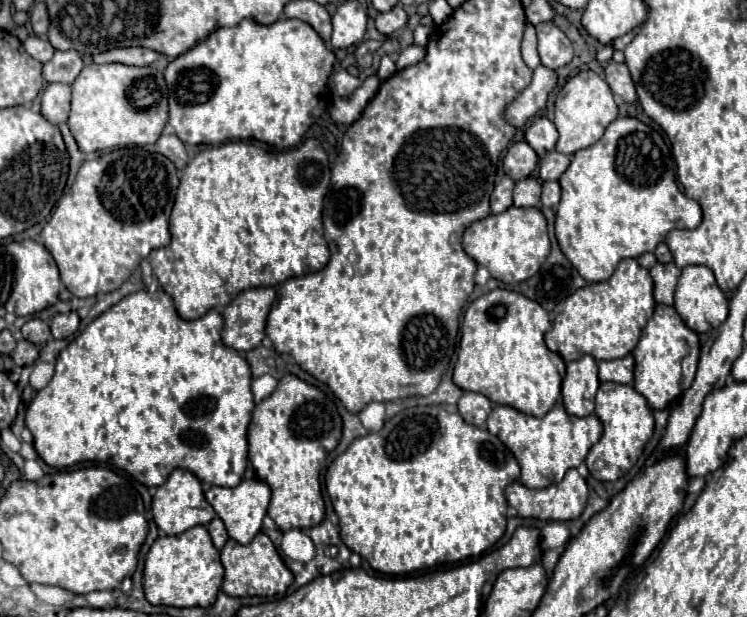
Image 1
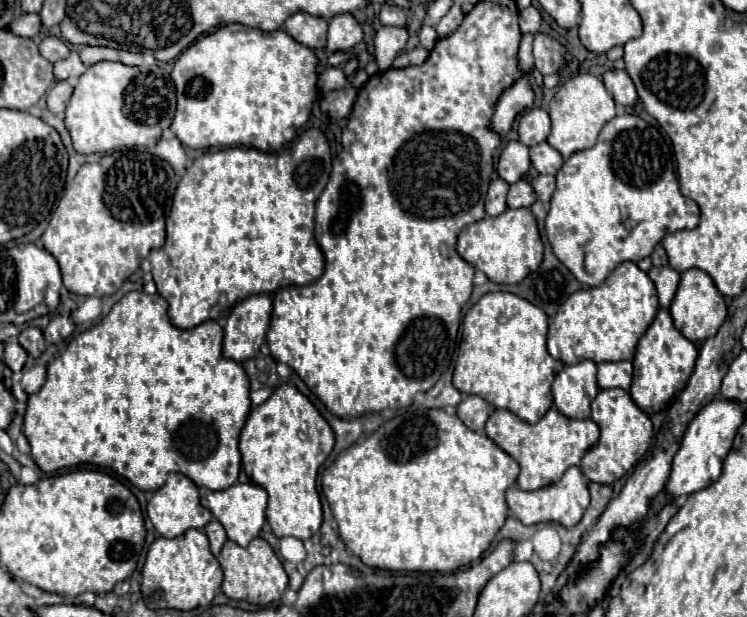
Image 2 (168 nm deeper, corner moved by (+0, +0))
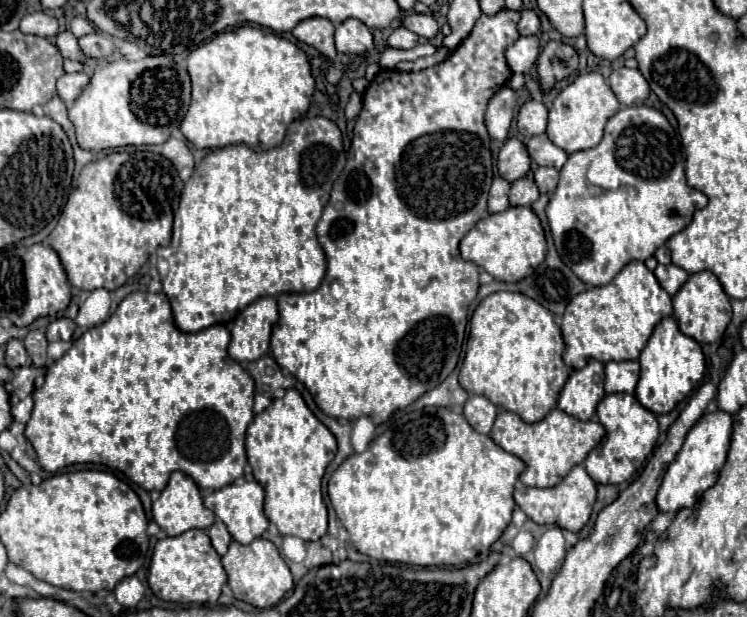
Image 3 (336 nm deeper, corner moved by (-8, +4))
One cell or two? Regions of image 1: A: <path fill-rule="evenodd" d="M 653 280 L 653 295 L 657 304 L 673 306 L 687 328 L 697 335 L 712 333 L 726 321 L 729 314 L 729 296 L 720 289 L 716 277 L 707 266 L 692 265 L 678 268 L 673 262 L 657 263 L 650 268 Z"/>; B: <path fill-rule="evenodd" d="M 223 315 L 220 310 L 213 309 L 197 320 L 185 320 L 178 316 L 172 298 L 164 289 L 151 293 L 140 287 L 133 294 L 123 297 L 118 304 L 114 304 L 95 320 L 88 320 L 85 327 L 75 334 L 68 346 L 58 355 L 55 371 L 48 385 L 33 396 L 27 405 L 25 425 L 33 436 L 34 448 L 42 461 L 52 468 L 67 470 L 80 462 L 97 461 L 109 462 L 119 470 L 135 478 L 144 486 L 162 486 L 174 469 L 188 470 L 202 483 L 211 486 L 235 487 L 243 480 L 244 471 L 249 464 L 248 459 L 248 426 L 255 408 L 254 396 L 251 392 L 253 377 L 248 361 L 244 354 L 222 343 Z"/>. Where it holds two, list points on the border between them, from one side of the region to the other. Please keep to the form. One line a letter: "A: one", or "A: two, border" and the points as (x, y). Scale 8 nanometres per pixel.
A: two, border (681, 269), (675, 285), (673, 305)
B: one

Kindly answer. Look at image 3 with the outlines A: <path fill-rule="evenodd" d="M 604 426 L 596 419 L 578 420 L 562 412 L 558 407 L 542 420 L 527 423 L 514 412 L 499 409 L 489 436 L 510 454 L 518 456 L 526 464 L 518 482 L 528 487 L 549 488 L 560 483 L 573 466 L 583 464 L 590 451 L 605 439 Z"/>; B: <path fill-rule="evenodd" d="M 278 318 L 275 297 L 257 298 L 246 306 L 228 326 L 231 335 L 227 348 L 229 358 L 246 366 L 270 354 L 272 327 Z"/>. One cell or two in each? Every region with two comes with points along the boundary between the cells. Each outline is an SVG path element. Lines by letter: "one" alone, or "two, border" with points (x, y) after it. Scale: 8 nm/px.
A: one
B: one

